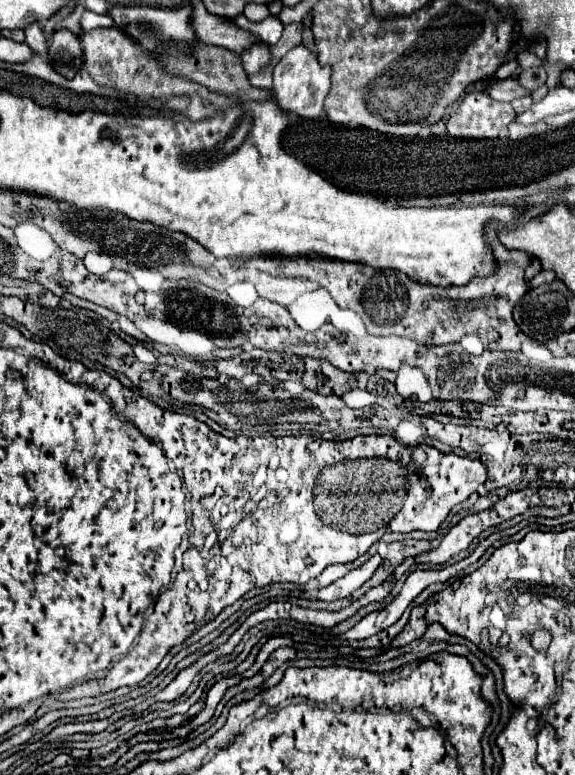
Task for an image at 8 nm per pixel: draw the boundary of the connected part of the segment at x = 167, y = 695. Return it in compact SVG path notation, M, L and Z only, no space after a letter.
M199 657L193 665L181 669L179 675L177 675L165 689L161 689L161 691L157 693L155 701L175 701L175 699L179 699L179 697L187 691L187 687L191 685L193 677L195 677L209 661L213 661L213 657Z

